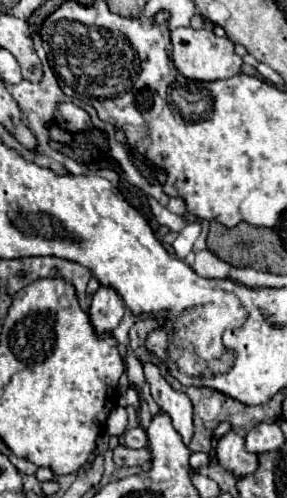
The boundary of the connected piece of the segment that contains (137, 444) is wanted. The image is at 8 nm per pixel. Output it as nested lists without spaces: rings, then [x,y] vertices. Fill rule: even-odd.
[[[133,428],[133,430],[127,430],[125,434],[125,446],[127,448],[145,448],[147,446],[147,434],[145,434],[145,430],[143,428]]]

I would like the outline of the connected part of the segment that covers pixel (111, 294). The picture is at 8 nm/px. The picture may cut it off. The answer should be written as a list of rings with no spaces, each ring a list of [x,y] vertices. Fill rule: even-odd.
[[[101,286],[93,294],[93,302],[91,302],[91,308],[87,314],[89,314],[89,322],[95,330],[95,334],[107,334],[119,326],[119,322],[125,314],[125,304],[113,288]]]

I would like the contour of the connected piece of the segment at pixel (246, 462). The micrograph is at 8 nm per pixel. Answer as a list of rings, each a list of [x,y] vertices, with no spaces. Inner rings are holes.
[[[235,432],[225,434],[217,442],[217,458],[225,470],[229,470],[233,476],[239,476],[239,478],[253,474],[259,466],[259,458],[245,450],[243,438],[237,436]]]

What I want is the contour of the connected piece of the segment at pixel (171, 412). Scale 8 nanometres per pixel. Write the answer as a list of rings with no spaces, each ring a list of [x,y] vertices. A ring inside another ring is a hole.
[[[145,364],[145,378],[151,386],[151,394],[157,406],[171,418],[173,428],[181,434],[185,446],[189,446],[193,438],[193,406],[187,394],[175,392],[165,378],[161,376],[159,368],[153,364]]]

